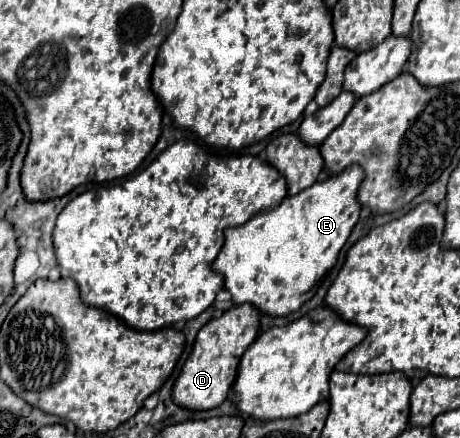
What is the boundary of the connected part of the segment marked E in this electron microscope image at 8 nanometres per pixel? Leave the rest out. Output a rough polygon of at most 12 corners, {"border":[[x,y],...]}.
{"border":[[361,169],[233,227],[231,301],[285,317],[359,221]]}

